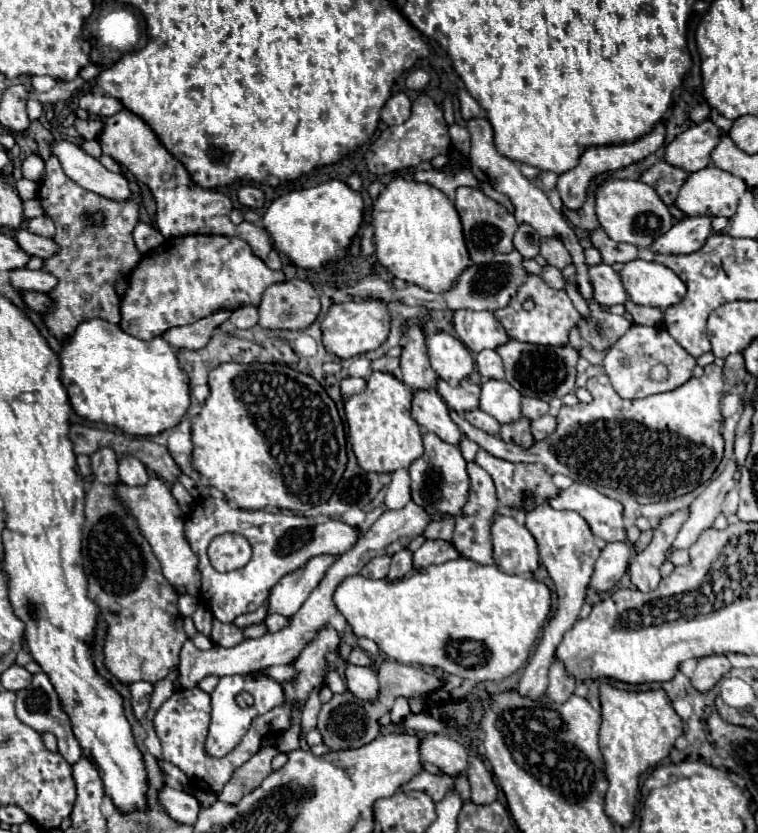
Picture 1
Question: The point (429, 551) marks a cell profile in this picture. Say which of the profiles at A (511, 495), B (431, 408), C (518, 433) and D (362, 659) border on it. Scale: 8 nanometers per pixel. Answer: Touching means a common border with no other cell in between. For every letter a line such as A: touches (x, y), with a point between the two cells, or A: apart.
A: apart
B: apart
C: apart
D: apart

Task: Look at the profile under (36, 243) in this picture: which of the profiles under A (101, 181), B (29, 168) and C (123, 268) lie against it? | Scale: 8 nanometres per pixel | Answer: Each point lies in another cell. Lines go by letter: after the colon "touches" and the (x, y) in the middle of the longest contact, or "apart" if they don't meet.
A: apart
B: apart
C: touches (56, 251)

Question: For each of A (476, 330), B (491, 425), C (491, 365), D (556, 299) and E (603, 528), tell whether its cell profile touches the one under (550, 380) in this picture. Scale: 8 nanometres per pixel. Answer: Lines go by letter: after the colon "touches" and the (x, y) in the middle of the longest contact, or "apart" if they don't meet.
A: touches (503, 344)
B: apart
C: touches (502, 363)
D: touches (539, 344)
E: apart

